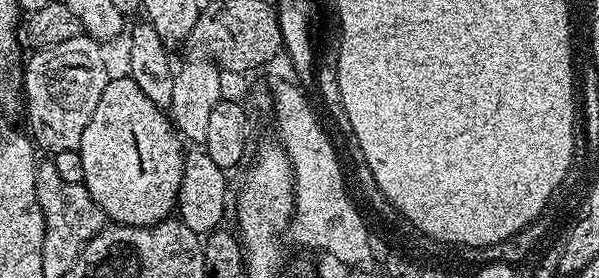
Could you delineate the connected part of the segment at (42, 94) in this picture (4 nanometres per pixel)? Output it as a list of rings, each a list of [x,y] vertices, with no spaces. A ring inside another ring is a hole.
[[[80,33],[73,36],[69,41],[61,41],[61,45],[53,45],[52,47],[44,47],[34,52],[35,56],[31,60],[26,60],[23,67],[23,85],[21,88],[22,98],[25,100],[25,111],[27,107],[27,119],[32,123],[31,131],[29,130],[30,138],[33,140],[36,148],[48,151],[52,156],[57,153],[65,153],[66,151],[78,151],[81,145],[81,136],[85,133],[85,125],[89,125],[89,117],[93,117],[93,113],[97,110],[97,101],[101,101],[101,93],[105,93],[105,85],[109,81],[107,75],[107,67],[103,64],[103,51],[100,40],[92,39],[86,33]]]

